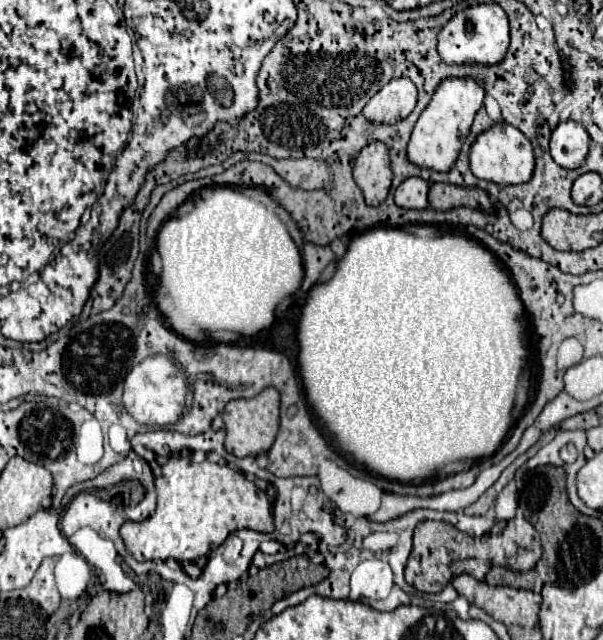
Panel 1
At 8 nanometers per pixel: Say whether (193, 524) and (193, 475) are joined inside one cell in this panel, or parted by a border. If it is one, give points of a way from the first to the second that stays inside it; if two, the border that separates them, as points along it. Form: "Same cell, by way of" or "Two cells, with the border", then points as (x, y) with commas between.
Same cell, by way of (189, 500)

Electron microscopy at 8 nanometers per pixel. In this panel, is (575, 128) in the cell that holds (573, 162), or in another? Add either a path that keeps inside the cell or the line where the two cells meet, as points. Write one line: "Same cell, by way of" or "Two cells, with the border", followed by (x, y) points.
Same cell, by way of (583, 146)

